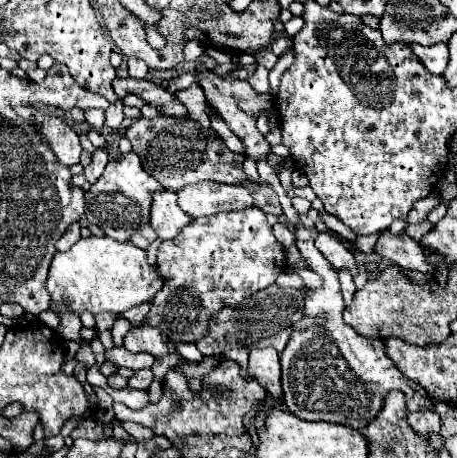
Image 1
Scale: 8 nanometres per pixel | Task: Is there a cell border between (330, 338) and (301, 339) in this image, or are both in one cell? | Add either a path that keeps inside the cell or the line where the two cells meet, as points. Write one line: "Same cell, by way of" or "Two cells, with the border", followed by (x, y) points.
Same cell, by way of (316, 341)

